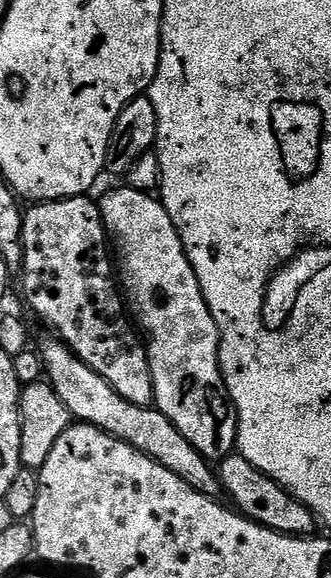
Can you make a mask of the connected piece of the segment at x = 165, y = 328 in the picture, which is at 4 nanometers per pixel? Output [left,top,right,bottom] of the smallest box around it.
[98,185,238,460]

